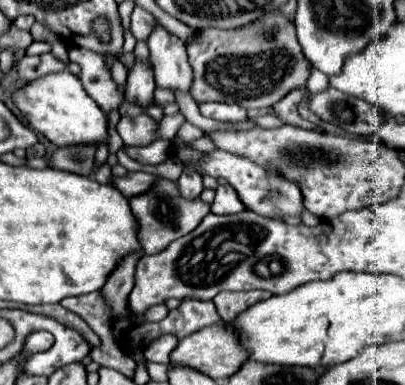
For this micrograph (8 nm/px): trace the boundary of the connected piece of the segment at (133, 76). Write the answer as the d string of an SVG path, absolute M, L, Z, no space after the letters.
M135 60L133 66L129 68L127 74L127 100L139 106L149 106L153 104L153 90L155 90L155 78L153 78L153 68L149 66L149 62L143 60Z

